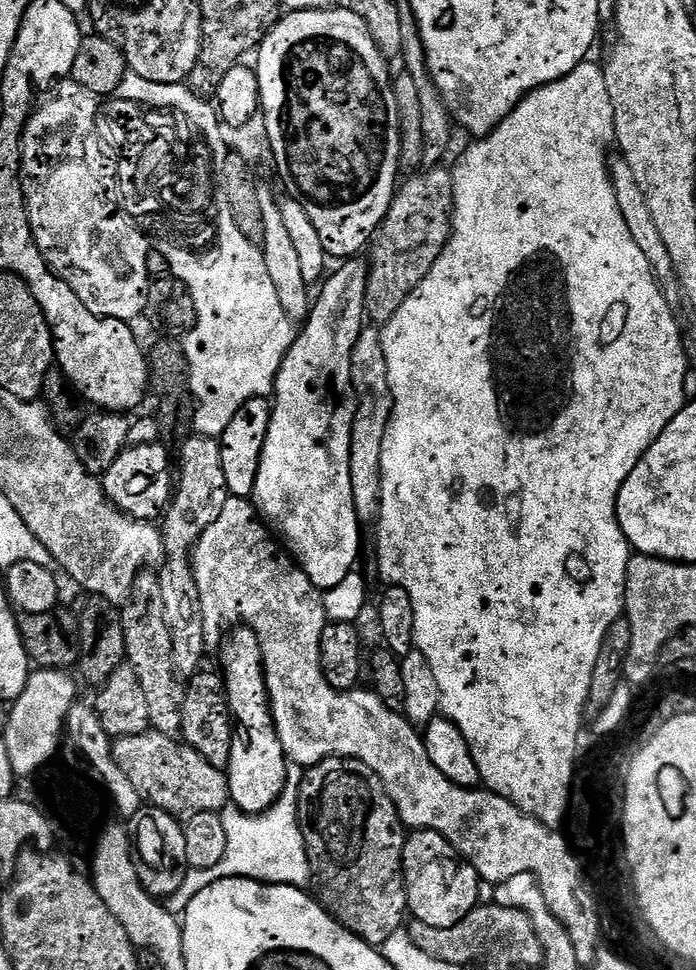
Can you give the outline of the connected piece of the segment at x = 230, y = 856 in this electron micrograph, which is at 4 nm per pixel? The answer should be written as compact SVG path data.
M289 763L288 777L284 783L284 789L280 797L269 806L265 812L257 816L250 816L248 813L235 806L229 806L220 813L222 818L222 830L226 830L226 854L222 854L218 866L209 868L193 868L185 871L184 881L178 890L174 890L169 896L163 897L162 903L170 915L177 918L183 917L184 911L190 906L190 902L206 886L210 886L219 880L225 880L231 876L245 876L248 880L258 880L261 884L288 884L291 888L307 889L312 883L312 871L304 845L304 835L300 829L300 782L302 779L302 768L299 764Z

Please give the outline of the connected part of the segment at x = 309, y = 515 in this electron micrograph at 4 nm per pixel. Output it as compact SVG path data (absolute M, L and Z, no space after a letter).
M348 258L341 264L344 265L319 285L320 293L315 293L308 319L301 327L304 329L295 333L290 350L276 371L272 421L250 497L257 513L275 529L286 548L288 543L291 559L321 590L338 586L338 582L357 567L362 528L362 521L354 510L354 490L350 486L350 430L356 413L356 396L350 382L350 354L354 354L354 342L358 342L360 331L366 327L364 295L368 266L360 258Z

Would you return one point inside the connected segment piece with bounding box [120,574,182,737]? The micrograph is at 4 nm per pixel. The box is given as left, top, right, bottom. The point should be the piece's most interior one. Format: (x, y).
(147, 651)

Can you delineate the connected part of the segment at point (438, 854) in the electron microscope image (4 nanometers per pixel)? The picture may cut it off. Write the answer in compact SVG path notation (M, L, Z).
M416 830L404 841L404 885L408 911L418 922L435 928L458 926L481 903L482 881L474 866L455 852L437 832Z

